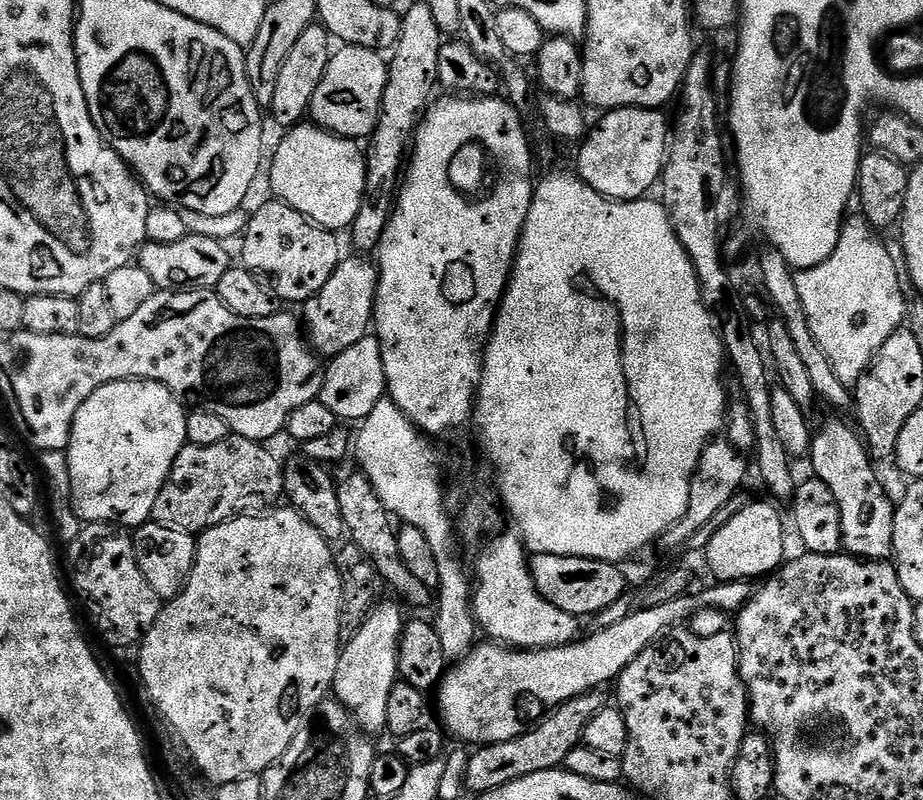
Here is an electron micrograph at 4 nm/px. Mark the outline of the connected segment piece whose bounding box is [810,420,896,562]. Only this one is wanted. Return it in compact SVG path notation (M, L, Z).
M828 420L820 432L818 428L810 449L810 461L816 471L813 473L815 479L826 482L826 486L834 490L834 498L838 498L838 510L842 510L843 551L865 562L884 562L892 556L896 509L884 493L884 484L876 473L877 465L861 433L849 424L844 420Z

